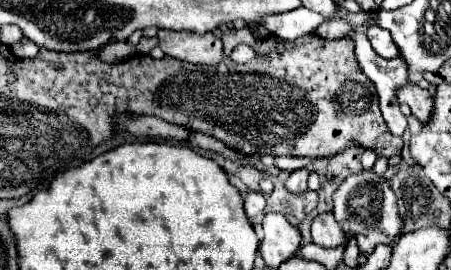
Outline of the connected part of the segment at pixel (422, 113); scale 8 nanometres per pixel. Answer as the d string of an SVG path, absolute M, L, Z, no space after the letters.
M407 82L397 88L397 98L399 102L405 102L411 108L413 116L417 116L421 122L427 122L431 114L431 106L433 106L433 98L429 90L423 90L417 84Z

